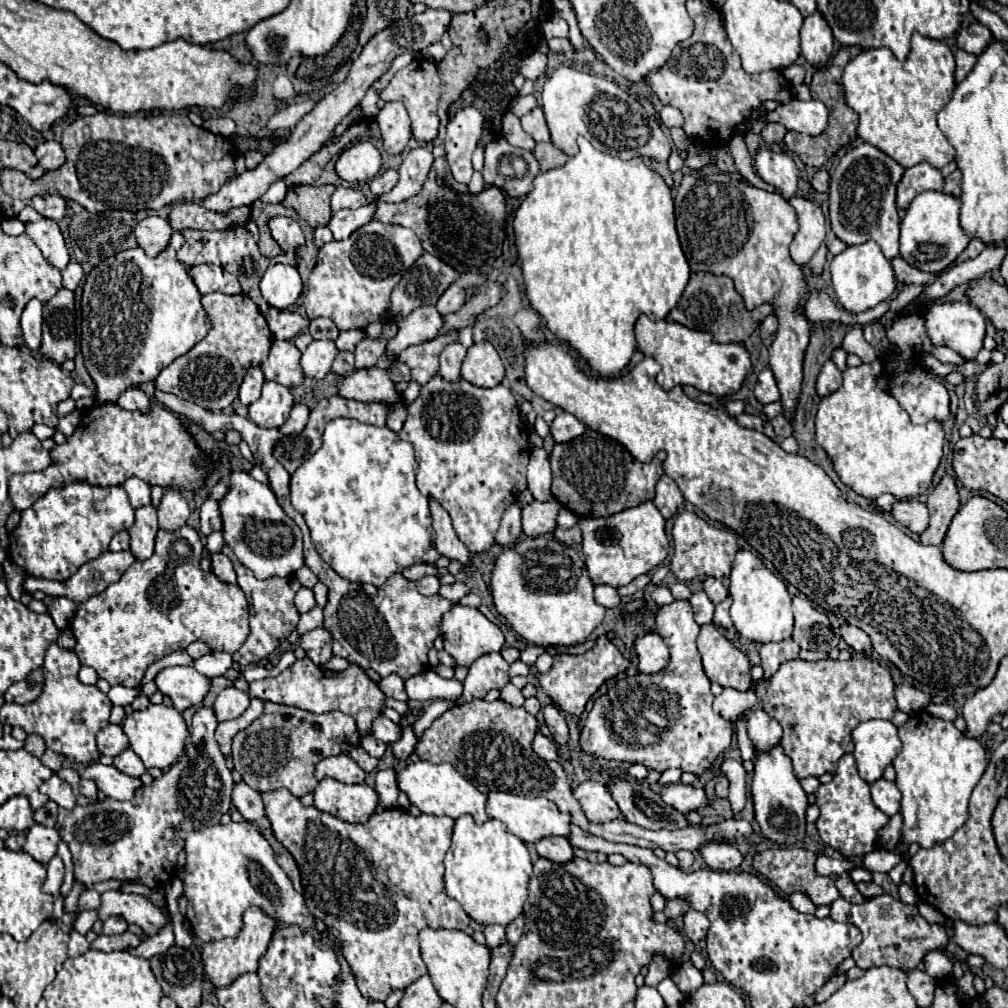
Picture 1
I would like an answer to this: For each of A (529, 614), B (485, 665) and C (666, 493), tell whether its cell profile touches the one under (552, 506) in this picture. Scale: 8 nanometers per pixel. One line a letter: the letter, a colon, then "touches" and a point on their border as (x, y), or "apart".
A: touches (536, 536)
B: apart
C: apart

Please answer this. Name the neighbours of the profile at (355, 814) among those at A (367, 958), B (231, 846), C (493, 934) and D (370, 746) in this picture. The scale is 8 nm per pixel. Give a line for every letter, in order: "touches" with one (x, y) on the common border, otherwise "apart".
A: touches (342, 818)
B: apart
C: apart
D: apart

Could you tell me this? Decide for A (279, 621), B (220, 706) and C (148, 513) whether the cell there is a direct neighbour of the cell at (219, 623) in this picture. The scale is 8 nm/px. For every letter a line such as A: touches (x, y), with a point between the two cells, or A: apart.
A: touches (248, 616)
B: apart
C: touches (153, 549)

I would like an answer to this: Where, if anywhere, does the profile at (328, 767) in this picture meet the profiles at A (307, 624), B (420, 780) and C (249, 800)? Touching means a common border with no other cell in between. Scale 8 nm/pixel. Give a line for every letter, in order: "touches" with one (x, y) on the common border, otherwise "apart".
A: apart
B: apart
C: apart

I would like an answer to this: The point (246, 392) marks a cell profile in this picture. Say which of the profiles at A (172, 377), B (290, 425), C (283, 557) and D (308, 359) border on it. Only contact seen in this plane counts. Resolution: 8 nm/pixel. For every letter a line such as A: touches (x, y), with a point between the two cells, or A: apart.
A: touches (244, 377)
B: apart
C: apart
D: apart

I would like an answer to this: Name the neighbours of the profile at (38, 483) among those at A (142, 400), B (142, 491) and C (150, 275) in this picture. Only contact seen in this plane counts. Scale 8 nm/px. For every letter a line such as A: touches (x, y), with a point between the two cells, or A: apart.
A: touches (134, 410)
B: touches (138, 478)
C: touches (106, 402)

